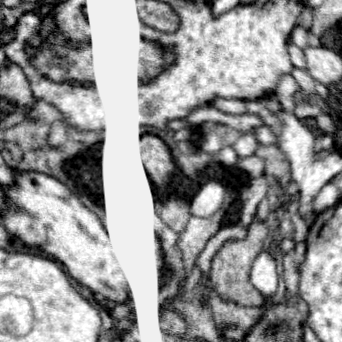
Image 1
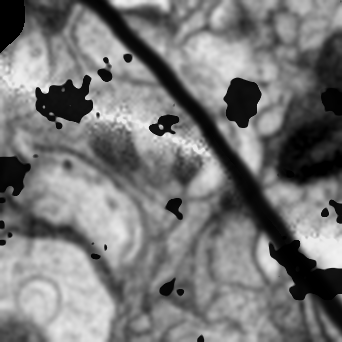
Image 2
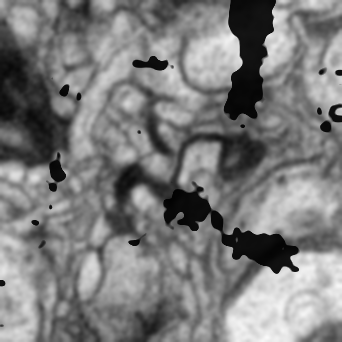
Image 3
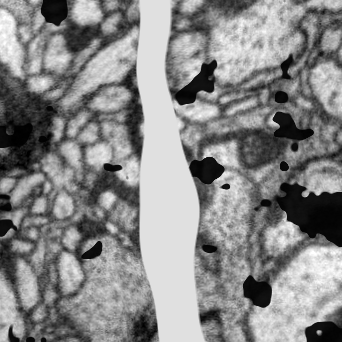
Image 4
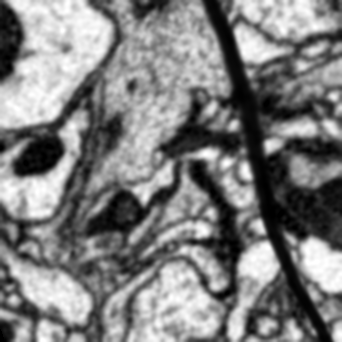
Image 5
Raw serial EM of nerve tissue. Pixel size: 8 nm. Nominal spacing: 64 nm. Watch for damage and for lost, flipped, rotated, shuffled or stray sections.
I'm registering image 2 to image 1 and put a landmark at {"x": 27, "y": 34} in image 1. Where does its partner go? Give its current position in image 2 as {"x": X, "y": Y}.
{"x": 77, "y": 22}

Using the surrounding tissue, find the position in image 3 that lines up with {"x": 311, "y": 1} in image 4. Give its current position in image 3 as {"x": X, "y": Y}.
{"x": 295, "y": 3}

